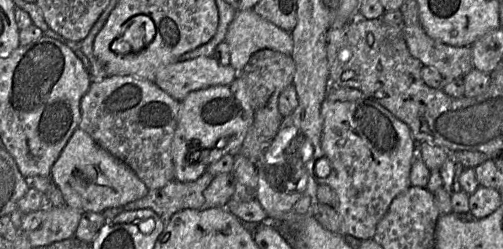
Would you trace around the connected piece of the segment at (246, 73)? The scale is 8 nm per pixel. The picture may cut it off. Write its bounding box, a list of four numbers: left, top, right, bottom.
[238,49,295,164]

